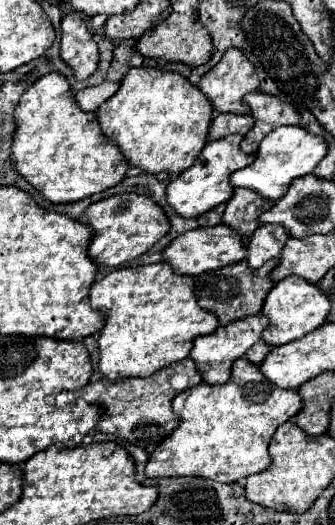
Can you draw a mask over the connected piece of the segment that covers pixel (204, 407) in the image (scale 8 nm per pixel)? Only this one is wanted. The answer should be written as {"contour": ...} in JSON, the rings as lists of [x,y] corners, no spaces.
{"contour":[[[239,358],[233,364],[227,384],[197,384],[173,400],[173,410],[181,416],[179,428],[165,438],[151,454],[147,476],[201,476],[217,482],[237,482],[257,474],[271,464],[267,446],[275,430],[303,408],[297,390],[283,390],[271,384],[257,366]]]}

